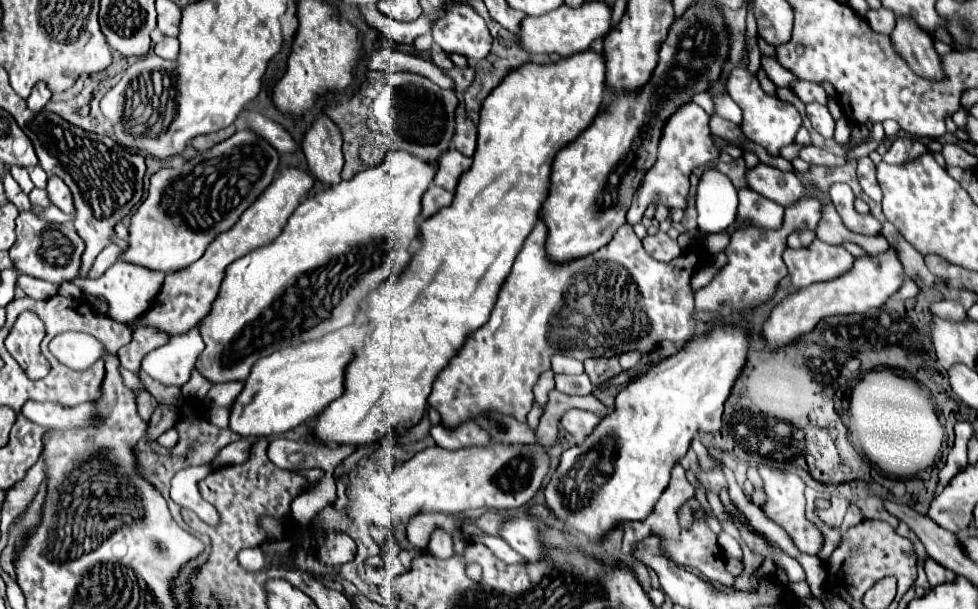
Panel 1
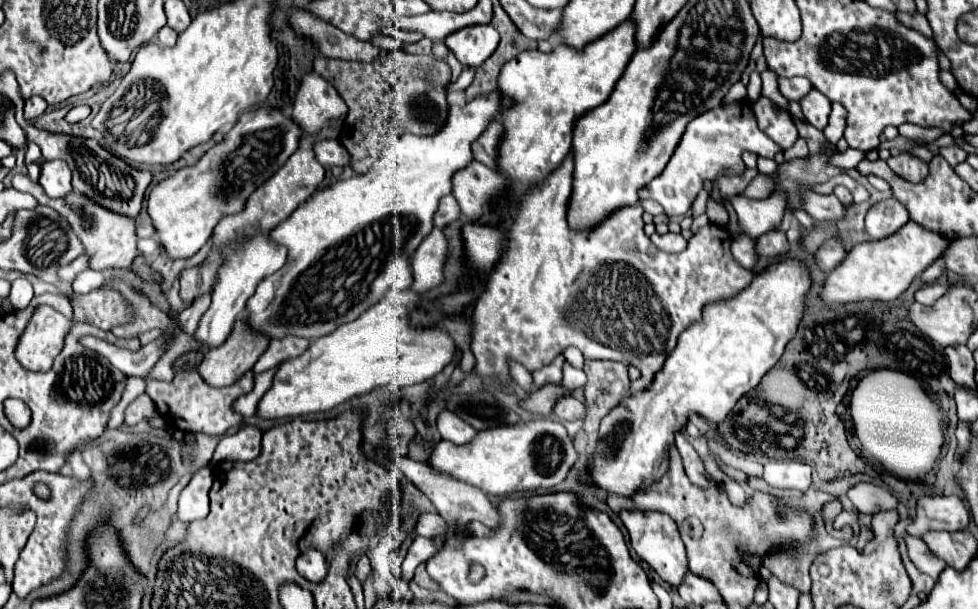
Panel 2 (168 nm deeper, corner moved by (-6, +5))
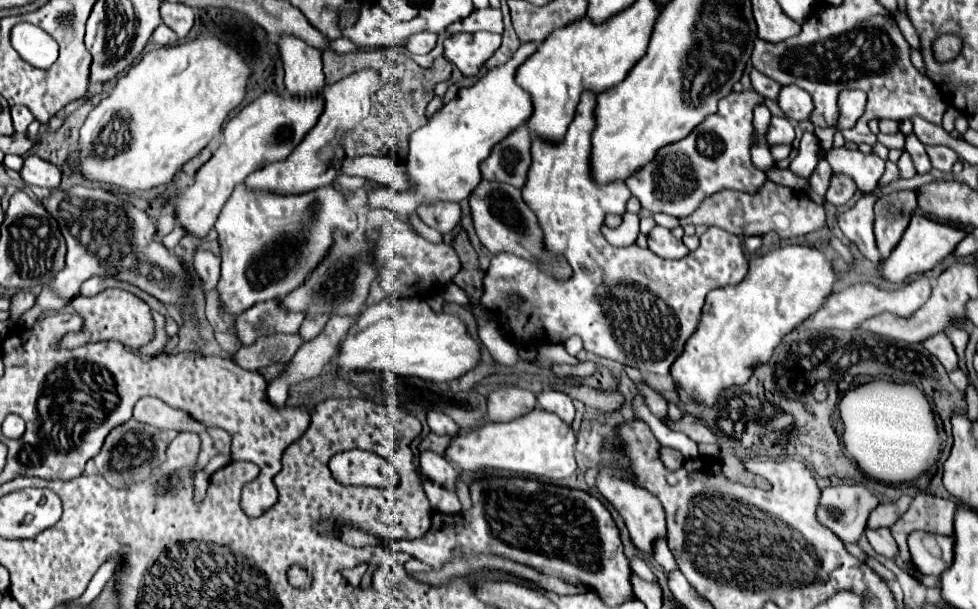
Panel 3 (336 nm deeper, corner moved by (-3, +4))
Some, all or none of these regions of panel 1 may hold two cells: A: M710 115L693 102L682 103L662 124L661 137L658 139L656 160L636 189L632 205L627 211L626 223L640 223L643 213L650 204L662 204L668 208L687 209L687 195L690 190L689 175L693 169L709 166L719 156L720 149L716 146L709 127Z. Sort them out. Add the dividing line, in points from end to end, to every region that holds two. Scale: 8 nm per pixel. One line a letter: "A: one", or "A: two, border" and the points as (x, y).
A: one

